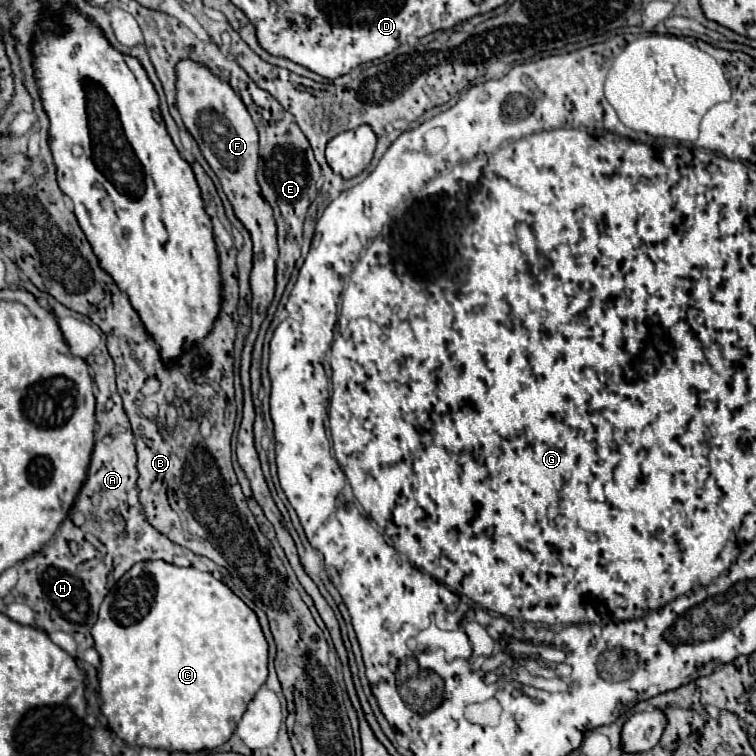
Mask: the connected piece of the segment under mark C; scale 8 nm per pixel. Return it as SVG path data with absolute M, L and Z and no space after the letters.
M162 560L138 562L136 566L132 566L104 598L100 606L98 622L92 626L92 638L94 638L94 648L100 654L100 668L98 668L98 686L100 686L100 698L102 698L100 710L108 720L108 728L118 738L138 748L156 748L156 750L166 750L166 752L194 754L194 752L214 750L222 746L234 734L234 728L238 720L242 718L242 714L246 712L248 702L262 688L268 676L268 644L266 644L266 638L262 634L256 614L224 582L216 580L210 572L202 572L192 566L178 568Z

